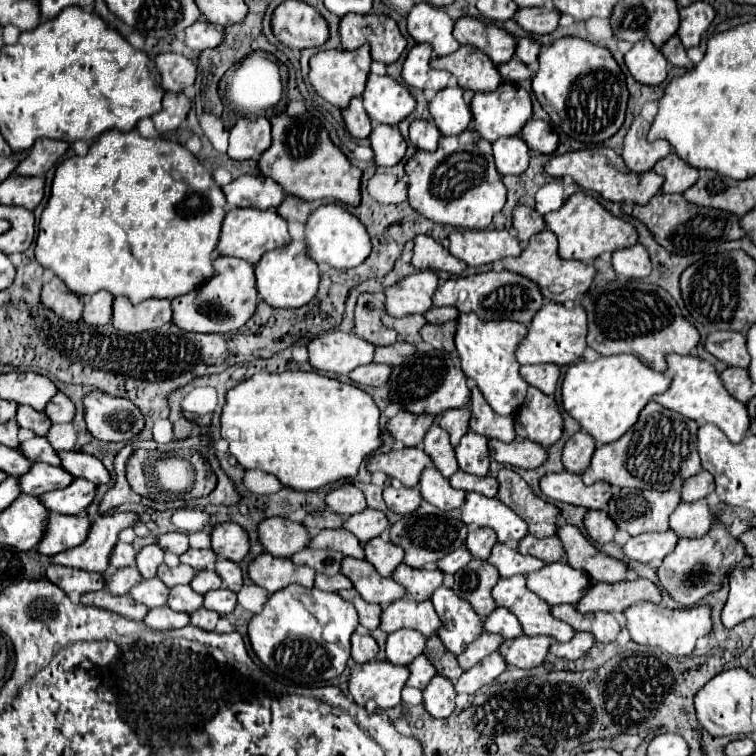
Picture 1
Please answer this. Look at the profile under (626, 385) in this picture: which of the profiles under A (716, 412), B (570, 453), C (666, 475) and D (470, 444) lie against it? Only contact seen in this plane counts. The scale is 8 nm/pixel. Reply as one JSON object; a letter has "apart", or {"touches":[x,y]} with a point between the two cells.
{"A":{"touches":[668,386]},"B":{"touches":[589,433]},"C":{"touches":[630,428]},"D":"apart"}

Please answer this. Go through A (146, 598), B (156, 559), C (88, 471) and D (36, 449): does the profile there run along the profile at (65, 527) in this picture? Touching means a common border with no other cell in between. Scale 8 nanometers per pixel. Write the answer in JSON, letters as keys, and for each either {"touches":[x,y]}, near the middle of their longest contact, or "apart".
{"A":"apart","B":"apart","C":"apart","D":"apart"}

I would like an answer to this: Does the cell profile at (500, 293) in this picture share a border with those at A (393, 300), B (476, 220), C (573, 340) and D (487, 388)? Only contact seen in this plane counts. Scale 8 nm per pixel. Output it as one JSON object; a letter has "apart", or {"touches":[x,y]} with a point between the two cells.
{"A":{"touches":[434,294]},"B":"apart","C":{"touches":[535,313]},"D":{"touches":[494,319]}}

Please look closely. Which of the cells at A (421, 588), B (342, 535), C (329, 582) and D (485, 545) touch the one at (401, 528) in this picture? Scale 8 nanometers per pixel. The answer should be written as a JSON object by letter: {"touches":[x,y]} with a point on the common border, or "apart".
{"A":{"touches":[417,567]},"B":"apart","C":"apart","D":{"touches":[467,535]}}

